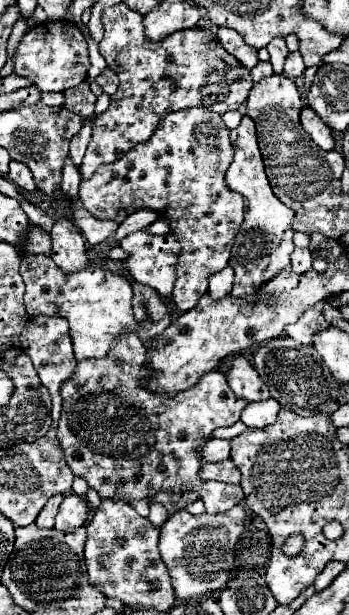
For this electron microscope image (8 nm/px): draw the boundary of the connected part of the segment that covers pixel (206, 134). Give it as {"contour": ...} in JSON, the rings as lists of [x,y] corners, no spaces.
{"contour":[[[191,107],[165,115],[151,139],[131,147],[121,159],[117,159],[117,163],[99,167],[93,177],[81,181],[79,187],[79,199],[83,201],[85,209],[97,219],[113,219],[121,223],[137,209],[151,207],[159,213],[159,217],[167,217],[171,221],[171,233],[183,245],[183,253],[179,255],[177,263],[177,283],[173,291],[175,305],[183,313],[193,309],[201,295],[207,293],[209,275],[221,271],[227,265],[233,239],[243,223],[245,199],[239,193],[233,193],[225,183],[225,171],[229,169],[231,159],[233,145],[229,139],[229,129],[221,121],[221,115],[203,107]]]}

